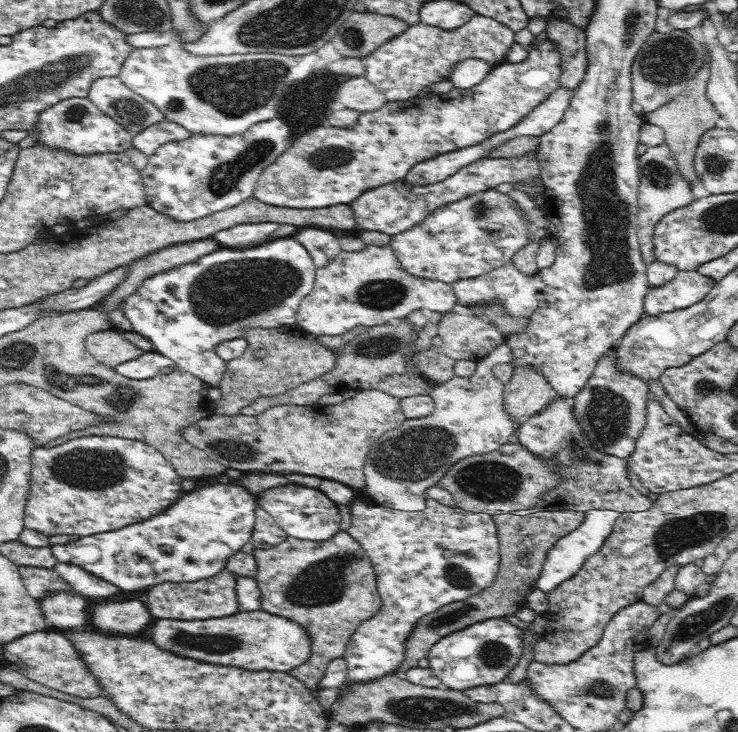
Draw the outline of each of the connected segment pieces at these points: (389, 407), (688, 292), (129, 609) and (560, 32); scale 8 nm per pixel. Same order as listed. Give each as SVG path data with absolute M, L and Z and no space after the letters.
M358 390L354 398L335 405L323 405L320 402L308 406L278 405L256 416L224 416L216 413L188 426L181 431L181 436L189 444L204 450L224 468L234 468L243 474L260 470L267 473L307 474L362 489L365 485L363 468L372 444L385 432L400 426L407 419L404 412L401 412L400 400L401 398L380 390Z
M678 271L678 274L660 287L650 287L645 295L644 312L650 317L673 310L686 309L704 301L716 284L715 279L696 271Z
M143 598L94 606L94 616L92 616L94 626L106 632L133 636L137 632L144 631L148 622L152 622L152 614L148 614L148 606L144 606L144 602L140 600Z
M549 19L546 24L546 38L556 44L560 51L560 86L575 93L585 78L586 57L585 31L565 20Z

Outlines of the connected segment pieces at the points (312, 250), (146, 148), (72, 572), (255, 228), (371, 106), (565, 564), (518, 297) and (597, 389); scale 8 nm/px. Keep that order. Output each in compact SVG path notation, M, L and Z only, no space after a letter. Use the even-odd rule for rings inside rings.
M306 228L296 234L296 240L311 254L316 268L323 268L342 252L339 238L318 228Z
M160 121L133 135L133 146L152 157L160 146L168 142L192 138L192 132L187 132L174 121Z
M59 562L54 570L58 571L74 587L74 590L89 597L108 598L124 592L111 582L106 582L76 565Z
M273 222L244 223L226 230L219 230L212 237L221 248L224 246L250 248L264 242L264 238L270 239L276 228L278 223Z
M351 77L338 88L336 100L359 113L382 108L388 100L365 77Z
M590 510L586 512L586 521L573 532L558 540L554 548L549 550L543 570L537 578L536 588L543 590L546 594L549 591L556 590L560 583L566 582L573 575L580 572L581 567L589 560L590 555L597 554L603 546L604 540L613 534L613 528L620 512L614 510Z
M512 260L482 276L460 279L460 282L454 282L451 285L457 297L456 306L452 308L452 311L458 314L467 311L472 314L469 310L471 306L489 307L500 304L508 312L507 316L510 318L529 319L531 314L545 301L546 285L542 277L539 274L528 276L521 273Z
M616 351L600 358L592 376L578 393L573 395L572 413L586 431L590 443L604 454L628 459L632 455L636 440L645 428L648 400L652 394L648 385L636 375L618 369Z

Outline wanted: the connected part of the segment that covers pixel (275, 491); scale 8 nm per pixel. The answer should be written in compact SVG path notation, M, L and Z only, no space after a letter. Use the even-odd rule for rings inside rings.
M294 482L270 488L257 496L258 506L276 520L280 529L287 535L301 541L322 542L332 539L342 531L342 516L338 504L319 489L302 486Z

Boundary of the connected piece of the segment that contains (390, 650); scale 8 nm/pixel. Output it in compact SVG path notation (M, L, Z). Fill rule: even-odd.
M353 501L352 526L347 531L365 550L376 572L377 592L381 608L356 630L345 650L345 681L338 695L352 683L376 682L377 679L397 674L397 667L404 659L404 644L418 620L443 606L455 603L490 588L499 571L499 537L493 517L486 513L474 513L458 506L444 506L440 502L426 502L426 508L417 512L393 510L384 505L366 506Z

